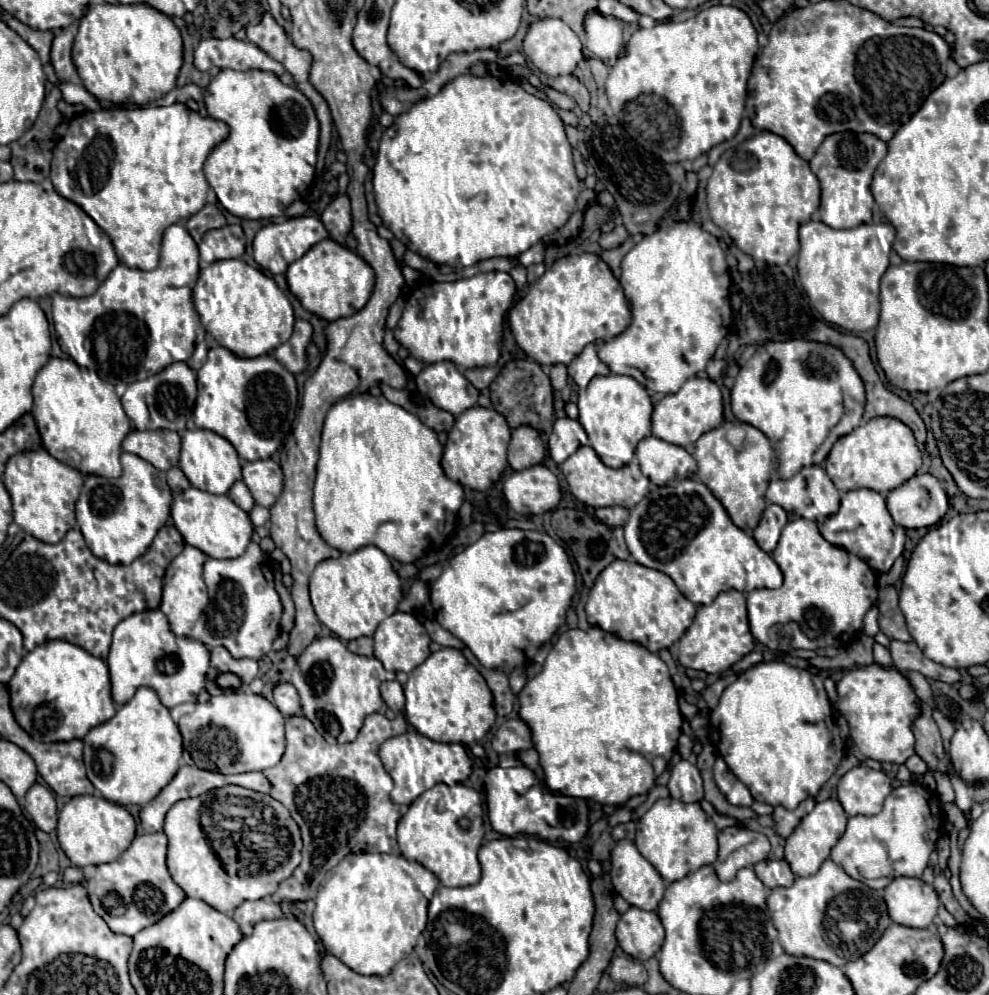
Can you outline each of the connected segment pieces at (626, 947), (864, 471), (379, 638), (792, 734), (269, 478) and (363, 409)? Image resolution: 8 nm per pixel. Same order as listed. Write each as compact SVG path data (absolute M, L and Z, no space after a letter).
M631 906L625 914L621 914L615 936L625 954L645 962L659 952L665 930L655 912L645 912Z
M873 418L857 426L851 434L839 438L827 456L827 474L841 492L855 488L869 488L875 492L889 492L915 476L921 466L921 452L913 432L897 418Z
M395 612L383 620L375 630L375 658L385 670L411 672L431 654L431 638L425 628L405 612Z
M761 662L745 670L725 688L717 708L711 712L709 738L733 774L745 782L757 802L797 808L807 796L815 796L843 758L843 740L833 720L823 678L785 662Z
M271 458L245 462L243 464L243 482L251 490L255 504L269 508L281 496L281 486L283 486L281 466L277 462L273 462Z
M357 394L333 404L321 432L317 478L313 487L313 509L319 534L325 538L325 542L329 542L329 546L341 552L353 552L373 542L373 546L399 562L417 560L421 556L421 538L423 552L435 546L435 538L443 540L443 528L451 524L445 522L449 518L444 515L447 512L458 512L463 504L463 486L445 478L441 470L441 454L443 446L439 444L435 432L429 430L417 416L409 414L397 404L391 404L385 396Z

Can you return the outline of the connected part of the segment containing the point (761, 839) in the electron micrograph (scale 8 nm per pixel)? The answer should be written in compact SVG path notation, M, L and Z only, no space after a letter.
M731 826L719 832L719 858L713 864L721 880L733 880L737 870L765 860L771 852L769 838L745 826Z

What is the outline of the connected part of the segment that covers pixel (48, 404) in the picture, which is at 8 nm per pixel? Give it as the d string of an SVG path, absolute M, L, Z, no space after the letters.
M51 358L37 374L32 386L35 419L43 448L63 464L103 478L119 478L123 474L119 456L121 442L131 430L131 422L121 406L115 388L103 382L95 372L77 366L73 360Z

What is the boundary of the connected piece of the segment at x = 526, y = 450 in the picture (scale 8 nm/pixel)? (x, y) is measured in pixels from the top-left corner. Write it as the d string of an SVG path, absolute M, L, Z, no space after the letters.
M519 426L517 430L513 430L509 442L509 466L513 470L525 470L529 466L541 464L545 450L547 448L537 430L533 430L531 426Z

